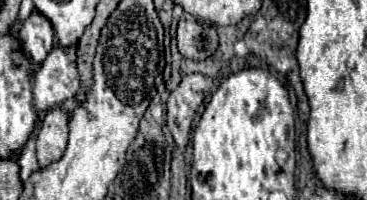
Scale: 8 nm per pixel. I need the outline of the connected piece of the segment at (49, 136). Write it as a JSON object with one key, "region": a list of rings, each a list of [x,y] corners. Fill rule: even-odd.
{"region":[[[52,109],[42,119],[38,131],[36,151],[40,167],[48,167],[50,163],[60,161],[66,151],[66,141],[68,141],[68,117],[62,109]]]}

